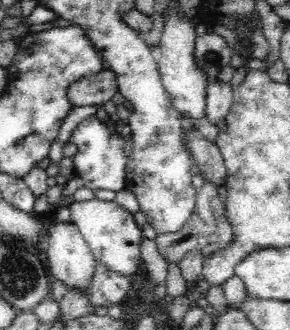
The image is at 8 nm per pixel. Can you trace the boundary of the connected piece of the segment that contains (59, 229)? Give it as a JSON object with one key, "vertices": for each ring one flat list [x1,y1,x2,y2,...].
{"vertices":[[52,222,45,237,46,260,50,274,68,287,76,287,87,295,95,258,80,233,69,222]]}

